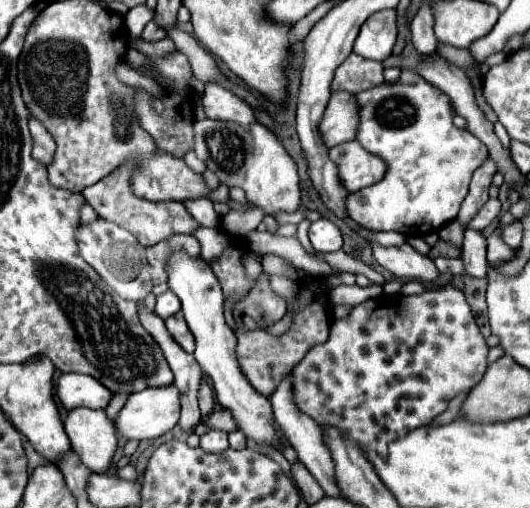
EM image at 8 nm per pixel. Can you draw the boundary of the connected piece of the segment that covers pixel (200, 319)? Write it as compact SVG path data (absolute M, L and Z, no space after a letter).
M180 250L172 254L168 260L168 286L180 298L188 328L196 338L194 358L202 366L202 372L210 376L216 400L224 410L232 414L236 430L240 430L246 436L246 440L254 440L258 446L268 446L272 450L284 446L274 428L270 400L258 394L254 386L250 386L250 382L246 380L246 376L238 366L236 336L224 320L224 294L212 268L202 258L190 258L184 250Z

